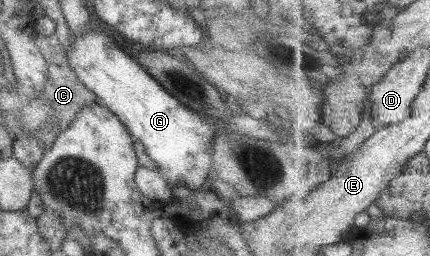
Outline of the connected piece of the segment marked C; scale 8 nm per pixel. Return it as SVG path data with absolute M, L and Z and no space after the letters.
M33 32L33 41L35 41L35 45L37 45L41 55L46 61L48 79L46 83L43 84L43 88L37 92L37 96L29 98L27 104L21 106L21 116L22 122L27 128L27 132L32 134L38 132L41 123L45 123L47 119L51 119L51 123L57 127L57 130L51 130L51 126L49 126L49 130L41 136L41 141L43 141L43 145L45 145L45 151L49 151L53 139L75 119L75 114L77 114L83 106L98 103L98 100L97 96L89 91L89 89L83 85L82 81L79 81L79 79L75 77L75 74L69 67L69 63L67 63L65 50L54 35L41 36Z

